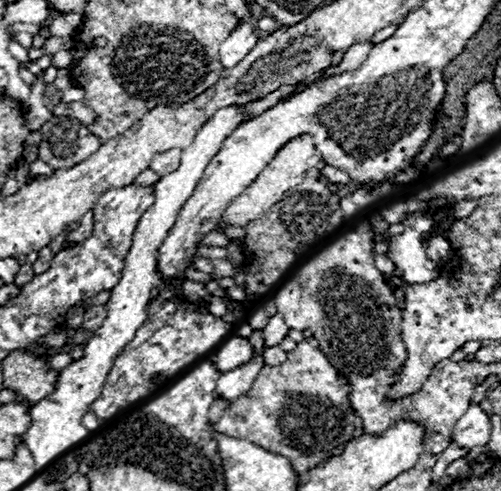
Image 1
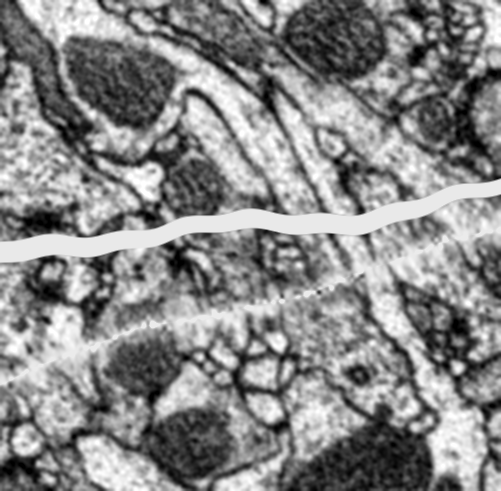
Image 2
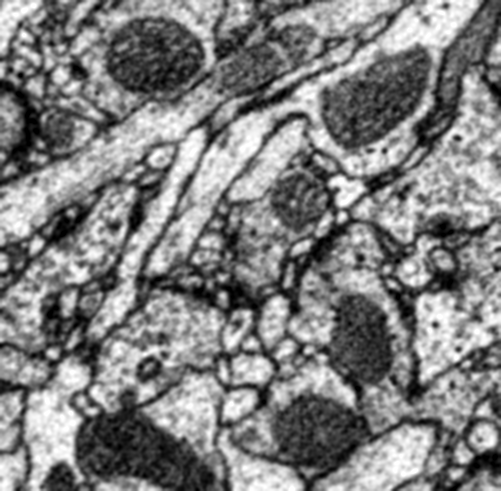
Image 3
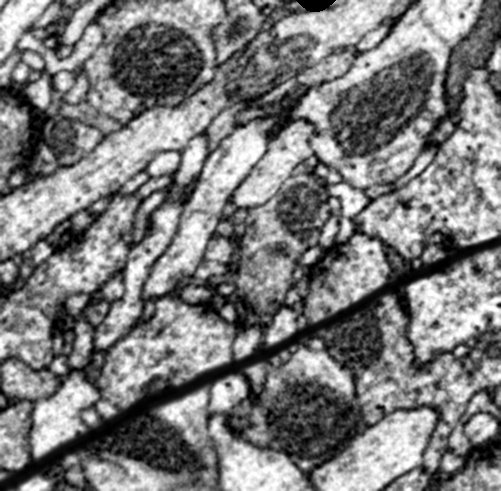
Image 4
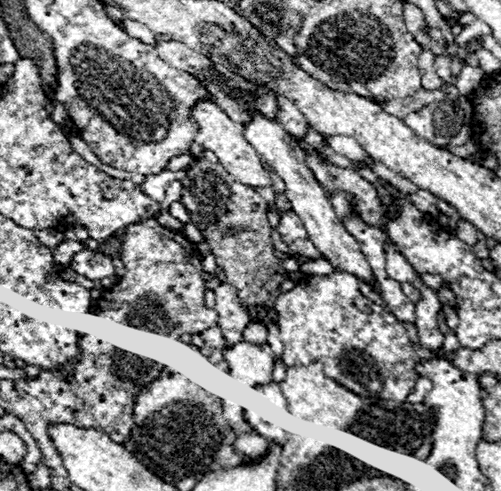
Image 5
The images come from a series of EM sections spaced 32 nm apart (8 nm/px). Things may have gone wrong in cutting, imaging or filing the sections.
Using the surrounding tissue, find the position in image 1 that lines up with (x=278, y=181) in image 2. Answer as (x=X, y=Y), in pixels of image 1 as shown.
(x=219, y=199)

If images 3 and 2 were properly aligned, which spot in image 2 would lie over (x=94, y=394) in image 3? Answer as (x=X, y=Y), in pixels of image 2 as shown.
(x=415, y=408)

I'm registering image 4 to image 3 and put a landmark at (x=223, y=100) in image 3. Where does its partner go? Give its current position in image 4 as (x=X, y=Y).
(x=226, y=106)

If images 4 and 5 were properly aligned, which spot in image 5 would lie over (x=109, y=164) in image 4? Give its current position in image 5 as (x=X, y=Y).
(x=399, y=146)

